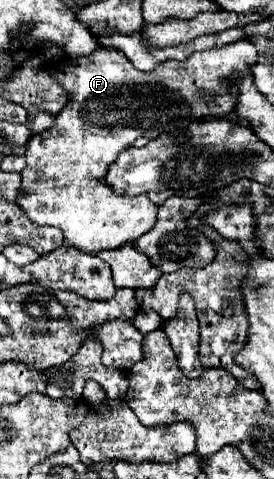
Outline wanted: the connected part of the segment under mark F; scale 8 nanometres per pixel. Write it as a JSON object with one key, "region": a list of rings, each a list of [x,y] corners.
{"region":[[[237,40],[225,48],[203,50],[189,56],[185,62],[167,60],[151,72],[135,70],[123,52],[115,48],[97,48],[91,54],[59,60],[49,66],[53,78],[69,92],[73,98],[55,120],[58,131],[55,135],[49,130],[33,136],[27,143],[27,166],[21,172],[21,192],[17,204],[29,216],[31,222],[39,226],[57,226],[63,230],[65,244],[75,246],[87,254],[97,254],[101,250],[111,250],[123,242],[133,242],[145,232],[149,232],[157,222],[157,204],[153,204],[147,195],[140,194],[133,198],[119,196],[103,184],[103,176],[109,170],[109,164],[117,160],[121,150],[133,144],[135,138],[147,136],[157,138],[163,132],[175,132],[187,128],[191,122],[201,118],[223,118],[227,116],[237,100],[237,86],[233,78],[239,72],[253,68],[257,60],[257,50],[249,40]]]}

